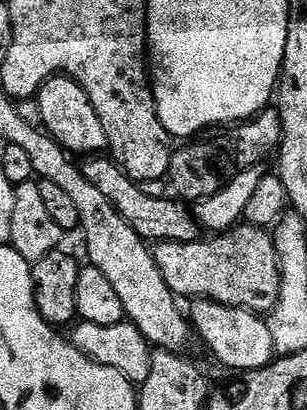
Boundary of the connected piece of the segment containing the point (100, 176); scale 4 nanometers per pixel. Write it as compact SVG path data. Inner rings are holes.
M97 155L84 162L83 172L87 180L107 198L107 203L115 207L117 214L141 236L146 243L174 241L175 243L191 243L200 241L203 230L195 216L194 210L180 199L168 201L165 197L152 197L144 193L142 186L121 170L116 161L105 155Z

